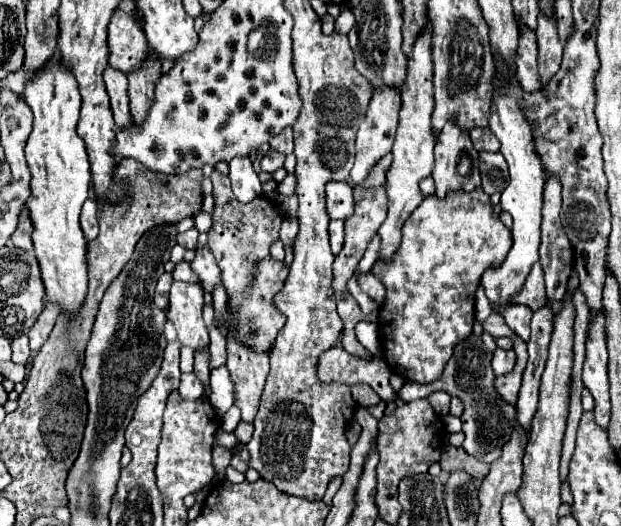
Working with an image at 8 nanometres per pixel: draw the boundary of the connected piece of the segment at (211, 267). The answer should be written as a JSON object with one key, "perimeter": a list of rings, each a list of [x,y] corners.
{"perimeter":[[[207,245],[195,249],[195,259],[189,265],[191,265],[193,273],[199,275],[205,291],[213,291],[213,285],[221,281],[221,271],[219,271],[215,257]]]}

